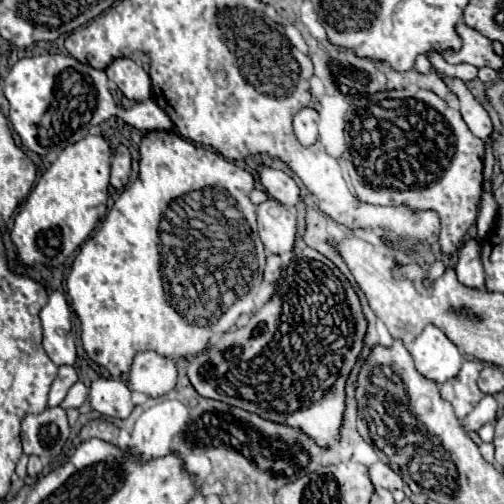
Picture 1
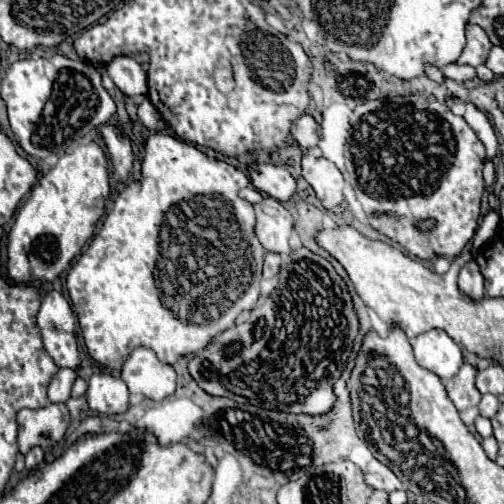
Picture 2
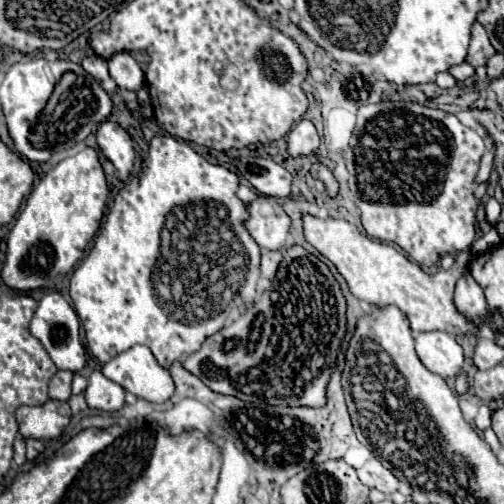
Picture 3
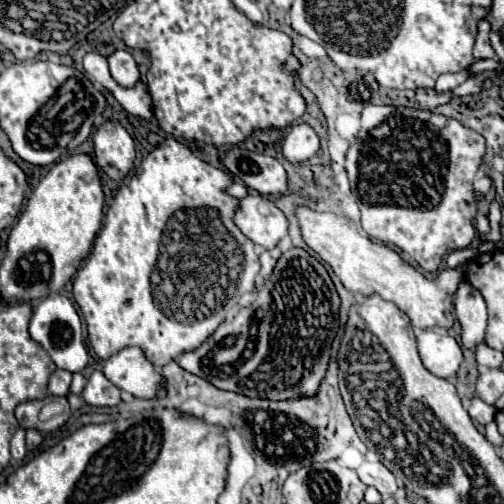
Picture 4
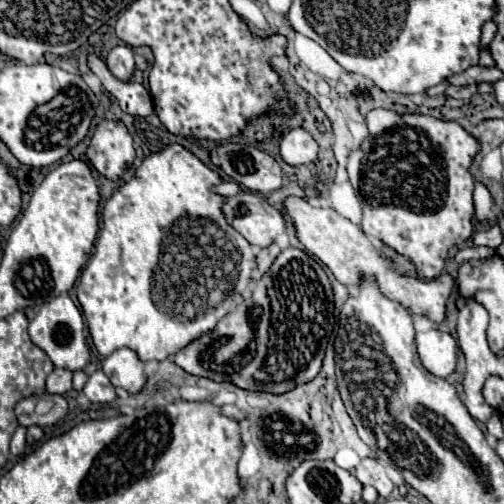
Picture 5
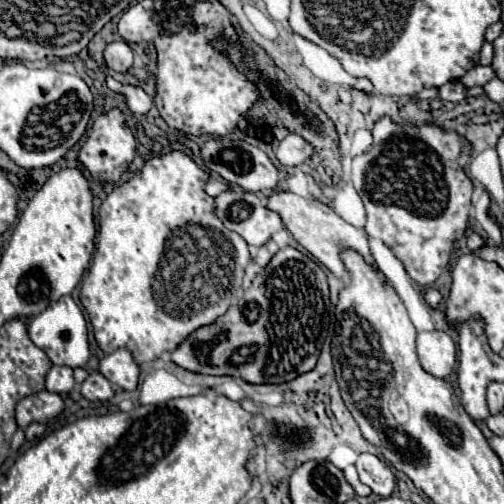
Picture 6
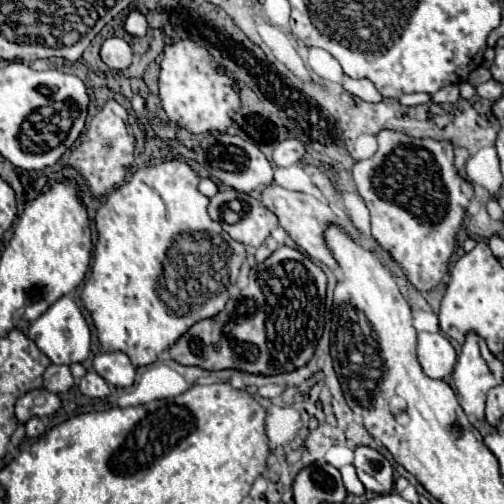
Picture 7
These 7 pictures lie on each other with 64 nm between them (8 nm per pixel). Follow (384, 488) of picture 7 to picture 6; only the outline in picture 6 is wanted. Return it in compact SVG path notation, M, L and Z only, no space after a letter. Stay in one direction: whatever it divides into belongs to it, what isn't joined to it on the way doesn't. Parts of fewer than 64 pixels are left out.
M364 452L358 456L358 462L356 462L356 468L358 468L358 476L360 480L372 488L372 492L376 496L390 496L396 488L396 480L394 480L394 474L390 470L390 466L378 458L376 454L370 454L370 452Z

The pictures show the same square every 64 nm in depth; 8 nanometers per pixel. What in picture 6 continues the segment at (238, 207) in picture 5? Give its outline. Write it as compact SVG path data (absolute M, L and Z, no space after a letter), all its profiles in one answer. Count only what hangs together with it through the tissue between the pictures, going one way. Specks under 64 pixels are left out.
M238 188L216 196L214 212L228 230L240 234L250 246L266 244L282 228L278 214L270 212L256 194Z

